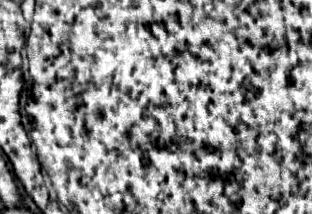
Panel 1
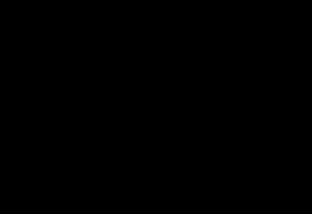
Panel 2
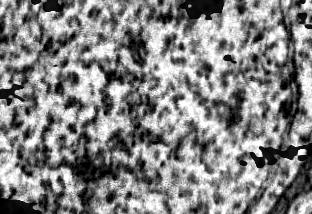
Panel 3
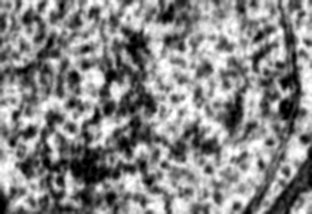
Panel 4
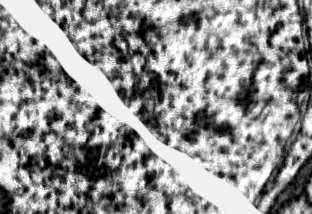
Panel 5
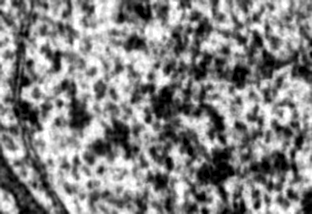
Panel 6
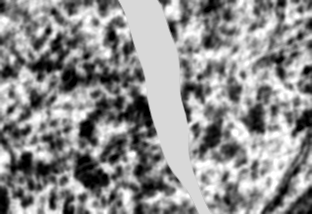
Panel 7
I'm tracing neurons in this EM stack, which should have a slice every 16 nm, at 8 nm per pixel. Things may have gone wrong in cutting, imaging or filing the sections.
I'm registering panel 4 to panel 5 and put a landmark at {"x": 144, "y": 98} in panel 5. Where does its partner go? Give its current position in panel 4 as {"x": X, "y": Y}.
{"x": 135, "y": 112}

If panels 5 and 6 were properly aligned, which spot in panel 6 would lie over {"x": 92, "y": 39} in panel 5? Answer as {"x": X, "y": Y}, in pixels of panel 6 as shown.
{"x": 228, "y": 53}

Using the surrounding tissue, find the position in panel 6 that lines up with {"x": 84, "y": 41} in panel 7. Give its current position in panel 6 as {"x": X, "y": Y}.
{"x": 229, "y": 37}

